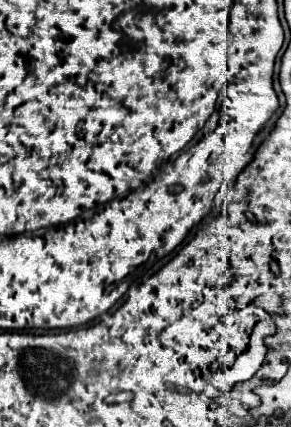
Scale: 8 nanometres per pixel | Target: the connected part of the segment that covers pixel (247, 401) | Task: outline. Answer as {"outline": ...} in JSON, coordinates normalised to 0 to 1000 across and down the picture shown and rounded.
{"outline":[[[859,888],[814,897],[794,918],[794,927],[825,937],[835,953],[856,963],[897,946],[893,932],[880,930],[880,923],[869,918],[883,904],[890,902],[859,902]]]}

